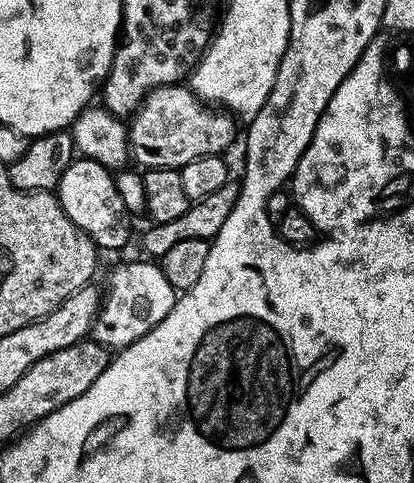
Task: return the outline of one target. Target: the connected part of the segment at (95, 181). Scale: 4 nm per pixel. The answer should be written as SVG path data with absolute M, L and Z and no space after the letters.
M86 157L74 159L67 171L63 171L63 179L55 190L55 196L65 208L67 216L75 223L75 227L92 235L93 244L98 250L120 247L127 214L123 207L123 198L119 196L116 176L110 169Z

